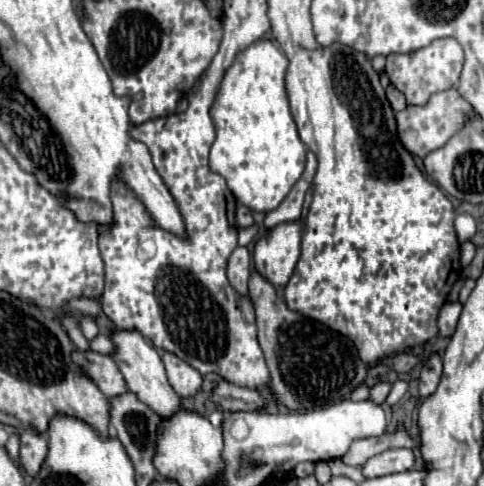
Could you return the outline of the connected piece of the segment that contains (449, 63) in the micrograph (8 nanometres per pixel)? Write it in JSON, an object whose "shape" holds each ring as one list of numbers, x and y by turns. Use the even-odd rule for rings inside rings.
{"shape":[[439,39,413,53,391,53,387,57,385,73,391,83,405,95,407,105,425,105,433,93,455,87,463,67,463,49,457,39]]}

